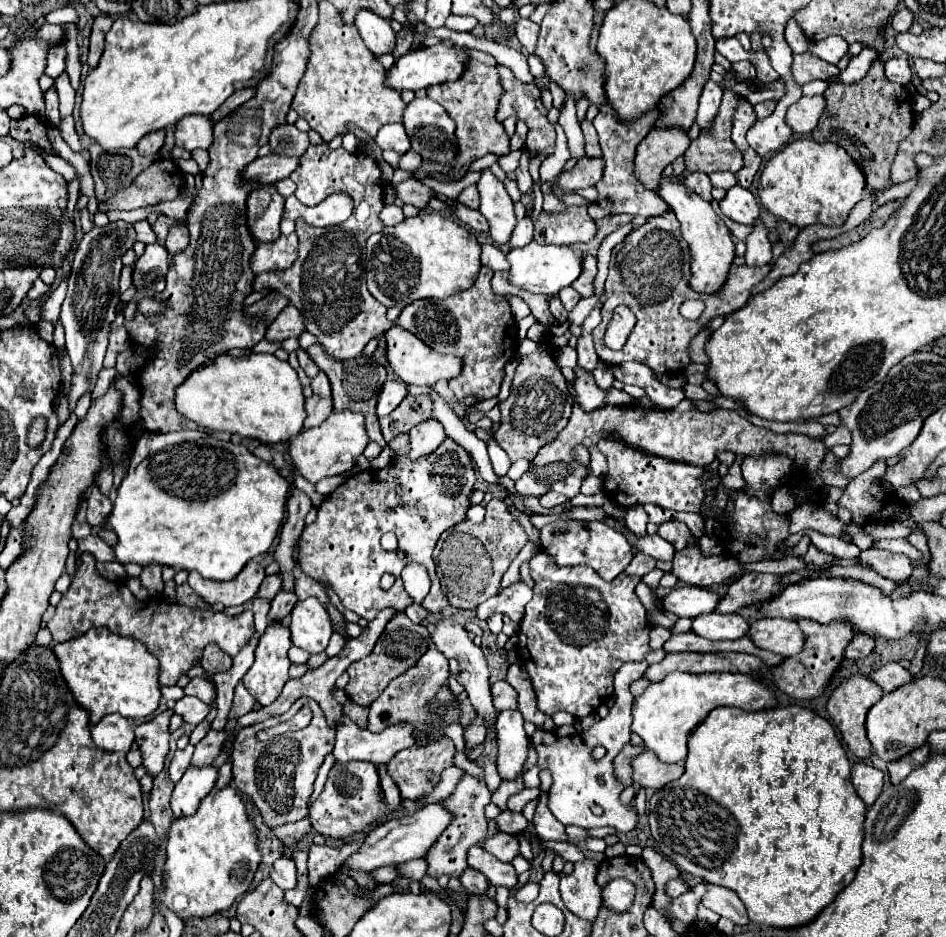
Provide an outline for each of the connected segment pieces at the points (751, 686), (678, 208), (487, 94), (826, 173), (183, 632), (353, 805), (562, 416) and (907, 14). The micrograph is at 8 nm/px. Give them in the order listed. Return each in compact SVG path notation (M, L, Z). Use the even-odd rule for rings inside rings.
M671 673L663 681L651 683L645 693L633 701L631 729L663 763L679 763L687 757L687 737L705 721L709 711L719 705L737 705L739 709L761 711L775 707L777 697L765 683L743 673Z
M663 177L657 193L669 203L669 207L677 215L681 223L681 235L689 245L689 257L691 257L689 287L697 293L709 293L709 295L721 291L721 287L727 281L731 263L735 259L735 243L731 239L731 231L727 229L725 223L721 223L719 215L711 209L707 201L699 199L699 195L695 195L693 191L687 191L687 187L683 187L681 183L673 183Z
M479 61L469 63L469 69L457 79L457 81L449 81L443 85L435 85L435 87L427 87L427 97L431 97L433 101L437 101L439 105L445 107L445 111L449 113L449 117L455 121L455 137L457 137L457 155L455 161L451 163L435 163L435 161L421 161L419 171L423 171L425 175L433 177L433 179L441 179L441 177L449 177L449 181L459 181L461 177L465 177L465 173L469 171L469 165L487 155L487 153L495 153L495 155L507 155L509 153L509 135L505 133L503 125L497 121L495 113L499 107L499 99L503 95L503 87L499 83L499 73L495 67L487 67Z
M797 139L775 153L759 179L759 199L775 217L797 225L799 229L821 223L841 227L849 211L861 201L865 191L865 175L851 155L835 143L817 143L813 139Z
M81 553L79 559L81 563L71 579L71 587L63 593L59 605L55 607L55 615L47 621L53 643L65 643L81 637L93 627L107 627L113 633L131 635L145 643L161 661L161 685L175 685L181 675L187 675L189 669L201 661L203 649L209 643L215 643L223 653L235 657L239 647L243 647L243 643L251 637L251 631L255 631L251 609L245 609L235 617L227 617L225 613L215 611L193 611L181 603L165 601L161 595L139 601L123 581L101 577L91 553Z
M347 761L347 763L335 763L331 767L325 789L315 801L311 801L309 821L313 829L323 837L343 839L357 831L365 831L371 823L375 823L379 817L387 813L389 809L381 799L381 787L375 765L367 761Z
M547 339L535 353L521 357L511 381L511 395L499 403L499 409L501 427L495 431L493 439L509 455L511 461L517 461L521 457L531 461L539 449L545 443L551 443L567 425L573 409L573 395L567 389L567 381L561 375L561 367L553 357L553 349Z
M901 7L901 9L893 15L893 19L891 19L891 27L893 27L897 33L905 33L905 31L909 31L913 19L915 19L915 15L913 15L911 11L907 11L907 7Z

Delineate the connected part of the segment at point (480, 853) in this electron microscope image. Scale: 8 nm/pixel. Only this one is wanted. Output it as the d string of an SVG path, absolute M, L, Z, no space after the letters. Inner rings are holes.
M479 845L469 849L467 863L469 863L469 867L481 871L489 879L489 883L493 883L495 887L499 887L499 885L507 887L507 889L517 887L517 873L515 873L513 865L495 859L491 853L483 851L483 847L479 847Z

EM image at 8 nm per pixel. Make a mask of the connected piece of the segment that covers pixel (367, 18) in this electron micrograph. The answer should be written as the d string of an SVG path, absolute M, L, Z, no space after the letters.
M359 11L355 25L357 25L359 35L363 37L365 45L375 55L385 55L395 49L397 37L387 19L379 19L379 15L371 15L371 11Z

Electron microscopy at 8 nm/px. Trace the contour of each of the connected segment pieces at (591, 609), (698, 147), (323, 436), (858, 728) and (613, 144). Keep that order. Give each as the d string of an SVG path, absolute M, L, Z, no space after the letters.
M539 551L529 565L535 587L533 599L527 603L525 615L519 623L517 651L531 675L539 709L549 717L557 711L567 711L575 719L583 719L595 713L597 707L611 697L615 671L627 661L643 661L651 651L647 611L633 591L641 579L621 573L613 581L603 581L589 565L559 567L545 551Z
M725 91L719 107L719 115L715 117L715 131L711 135L701 133L685 151L687 171L731 171L737 173L743 169L741 151L731 141L731 117L739 103L739 95Z
M333 411L327 421L323 421L319 427L303 429L297 437L289 441L289 453L293 457L293 463L297 471L311 483L321 481L323 477L333 477L345 471L351 471L357 463L357 457L365 451L369 443L367 431L365 431L365 417L355 411Z
M853 675L847 681L843 681L829 697L827 703L827 713L833 721L833 725L841 731L843 741L847 743L847 747L859 757L859 759L869 759L871 757L871 743L867 739L867 731L865 731L865 715L867 711L883 697L883 689L875 687L875 683L871 683L871 679L861 677L861 675Z
M603 105L599 109L599 115L593 119L593 125L599 133L599 143L601 143L601 151L605 159L605 173L601 181L595 185L597 201L589 205L589 215L593 219L603 219L607 215L629 213L633 217L649 219L649 217L655 217L667 211L669 209L667 203L663 203L663 199L655 191L643 189L643 185L635 179L635 173L633 173L635 171L635 163L633 163L635 149L639 141L643 141L645 135L651 131L651 113L645 113L633 121L621 121L611 105Z

